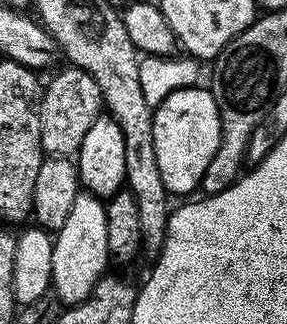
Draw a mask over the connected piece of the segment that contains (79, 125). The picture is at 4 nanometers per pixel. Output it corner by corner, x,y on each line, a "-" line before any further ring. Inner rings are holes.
65,65
50,83
44,84
39,109
42,152
49,157
73,157
83,145
87,129
91,129
91,125
95,125
95,121
103,114
101,90
84,69

